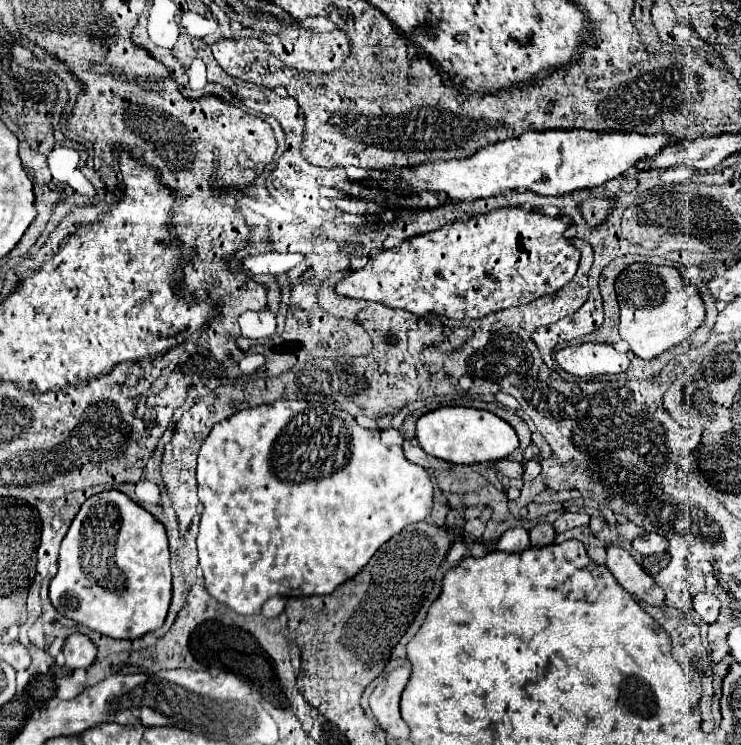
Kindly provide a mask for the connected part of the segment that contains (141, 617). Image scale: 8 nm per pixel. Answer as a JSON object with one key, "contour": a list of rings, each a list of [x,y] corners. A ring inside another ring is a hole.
{"contour":[[[123,492],[91,496],[61,542],[59,572],[49,584],[51,604],[67,618],[119,640],[141,638],[163,626],[171,602],[165,528]]]}

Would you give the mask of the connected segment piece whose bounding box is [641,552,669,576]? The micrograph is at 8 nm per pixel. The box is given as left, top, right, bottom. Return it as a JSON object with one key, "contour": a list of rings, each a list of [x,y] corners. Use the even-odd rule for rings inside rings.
{"contour":[[[665,552],[665,554],[659,554],[659,556],[647,556],[647,558],[643,558],[641,564],[653,576],[653,574],[657,574],[659,570],[663,570],[669,564],[669,554]]]}

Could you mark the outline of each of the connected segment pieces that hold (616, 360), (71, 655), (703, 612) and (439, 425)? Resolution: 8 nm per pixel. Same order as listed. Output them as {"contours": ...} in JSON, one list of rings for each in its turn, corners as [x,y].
{"contours":[[[[579,344],[557,352],[559,366],[579,378],[599,374],[621,374],[629,368],[627,354],[617,352],[611,344]]],[[[75,632],[67,638],[63,646],[63,654],[67,658],[67,666],[71,670],[75,668],[89,668],[95,662],[97,656],[97,646],[91,642],[89,636]]],[[[697,594],[695,596],[695,610],[697,610],[697,616],[705,622],[705,624],[713,624],[719,616],[719,608],[721,608],[721,602],[713,596],[713,594]]],[[[437,408],[417,420],[417,440],[427,454],[449,464],[481,464],[507,458],[519,448],[515,430],[495,414],[475,408]]]]}

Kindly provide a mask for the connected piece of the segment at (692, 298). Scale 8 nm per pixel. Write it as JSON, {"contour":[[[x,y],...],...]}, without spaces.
{"contour":[[[631,264],[617,276],[615,294],[621,308],[619,334],[629,342],[631,352],[643,360],[653,360],[671,346],[681,344],[705,320],[699,290],[677,268]]]}

